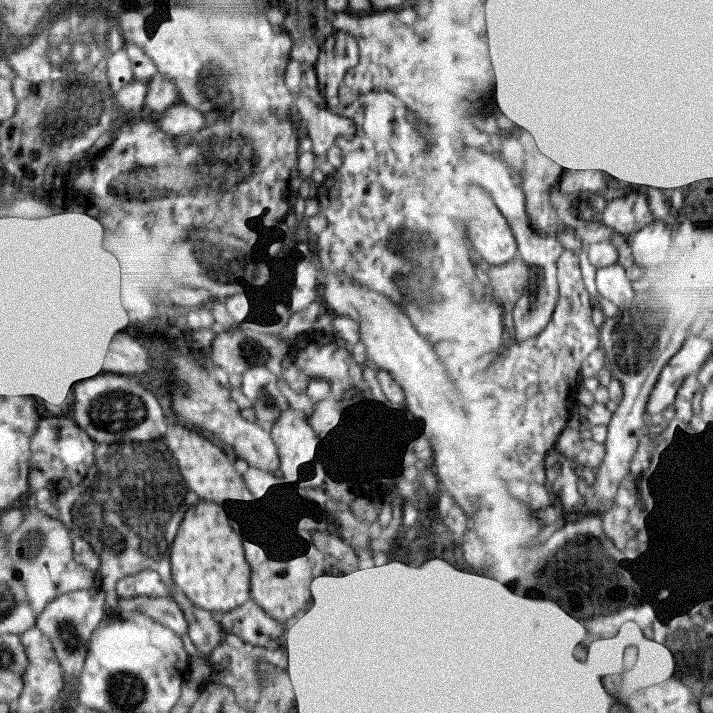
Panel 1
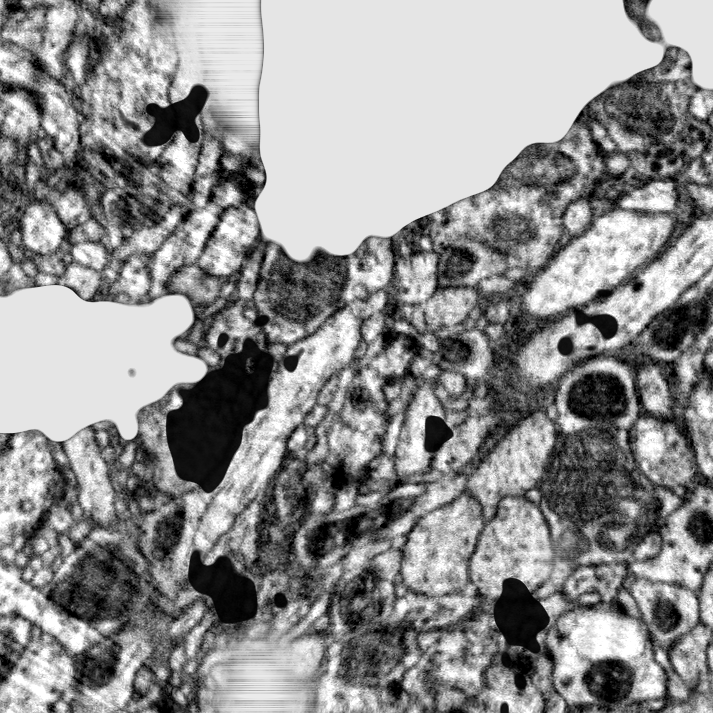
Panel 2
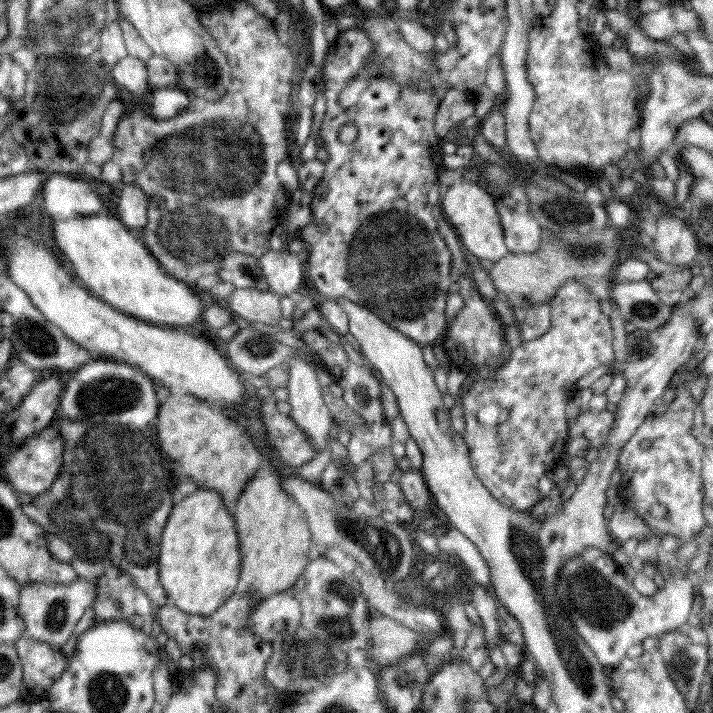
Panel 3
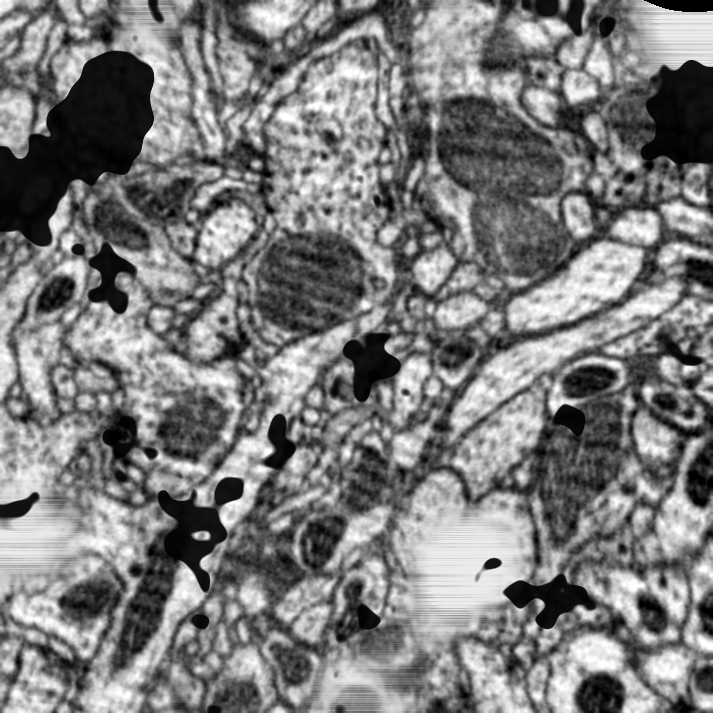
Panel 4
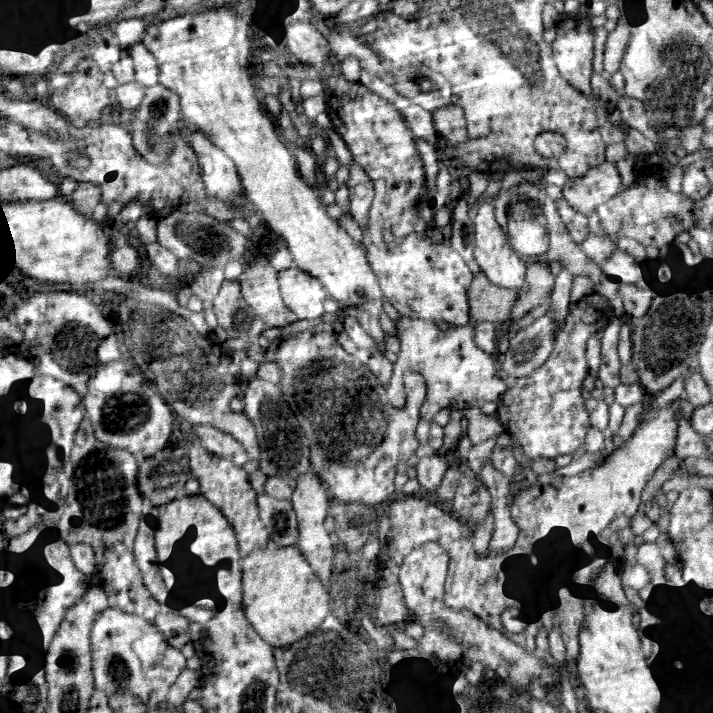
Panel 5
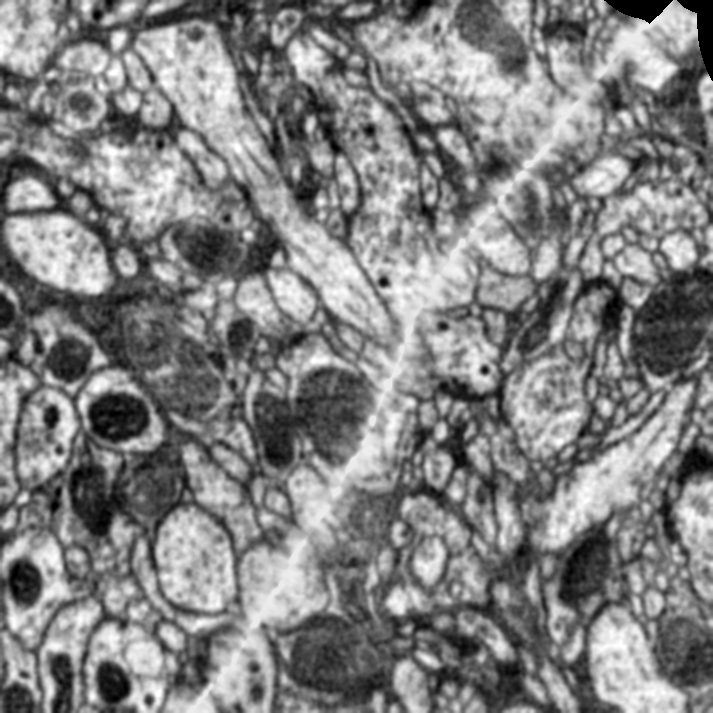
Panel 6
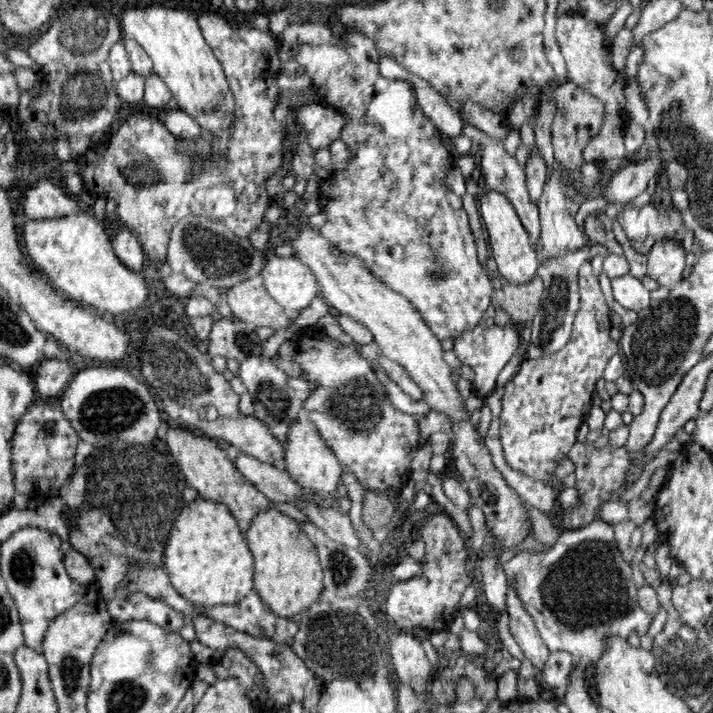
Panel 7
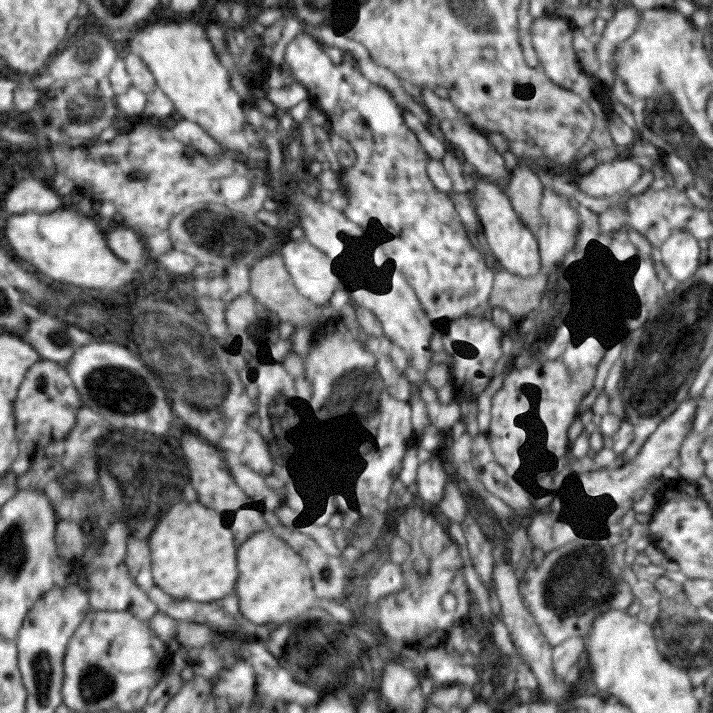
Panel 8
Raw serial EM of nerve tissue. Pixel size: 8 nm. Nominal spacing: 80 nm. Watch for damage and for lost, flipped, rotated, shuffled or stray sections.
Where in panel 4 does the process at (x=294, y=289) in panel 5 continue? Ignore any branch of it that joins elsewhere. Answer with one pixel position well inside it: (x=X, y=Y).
(x=430, y=269)

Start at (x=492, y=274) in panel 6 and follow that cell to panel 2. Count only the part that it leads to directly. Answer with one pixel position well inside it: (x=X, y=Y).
(x=192, y=287)

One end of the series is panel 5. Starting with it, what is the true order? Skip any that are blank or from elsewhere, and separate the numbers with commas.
5, 6, 8, 7, 1, 2, 3, 4

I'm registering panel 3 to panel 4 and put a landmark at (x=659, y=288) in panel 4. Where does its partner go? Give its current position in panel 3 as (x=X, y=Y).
(x=51, y=274)

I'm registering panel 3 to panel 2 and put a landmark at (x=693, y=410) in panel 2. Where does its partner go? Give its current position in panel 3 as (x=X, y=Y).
(x=4, y=413)

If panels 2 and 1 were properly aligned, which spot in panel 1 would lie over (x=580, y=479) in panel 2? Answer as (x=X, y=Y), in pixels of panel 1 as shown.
(x=142, y=482)

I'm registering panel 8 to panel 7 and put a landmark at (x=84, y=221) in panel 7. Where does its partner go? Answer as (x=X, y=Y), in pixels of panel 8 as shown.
(x=76, y=218)

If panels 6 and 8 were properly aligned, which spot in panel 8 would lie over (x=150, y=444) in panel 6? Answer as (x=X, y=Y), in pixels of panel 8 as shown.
(x=155, y=431)

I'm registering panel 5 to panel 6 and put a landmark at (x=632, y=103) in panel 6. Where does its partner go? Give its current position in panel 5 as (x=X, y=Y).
(x=627, y=110)

